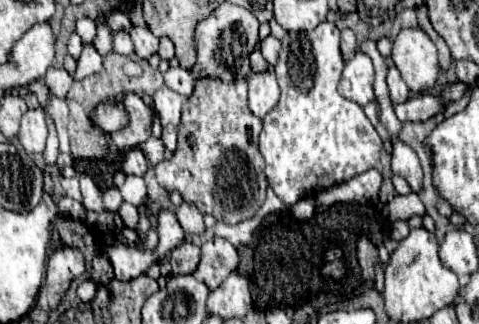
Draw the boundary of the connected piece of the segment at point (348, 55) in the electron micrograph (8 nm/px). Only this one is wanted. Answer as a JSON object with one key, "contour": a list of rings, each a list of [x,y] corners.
{"contour":[[[344,29],[342,31],[342,41],[340,41],[340,47],[342,47],[342,57],[344,61],[350,61],[358,49],[358,43],[356,43],[356,37],[352,33],[352,29]]]}

